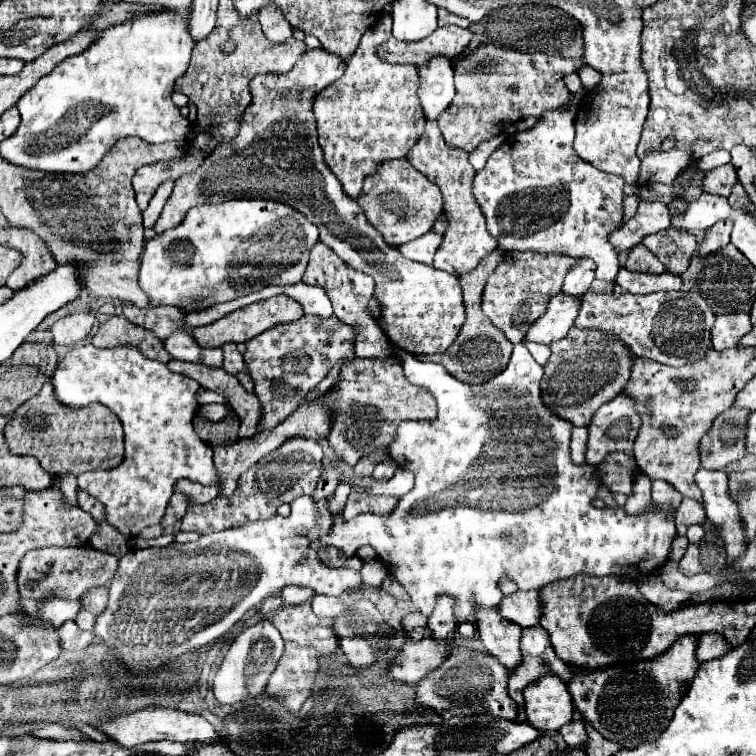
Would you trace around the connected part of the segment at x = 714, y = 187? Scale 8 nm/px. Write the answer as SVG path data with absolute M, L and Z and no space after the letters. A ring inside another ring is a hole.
M724 164L720 168L704 172L702 178L702 190L708 194L718 194L718 196L728 196L734 182L736 182L736 172L732 164Z

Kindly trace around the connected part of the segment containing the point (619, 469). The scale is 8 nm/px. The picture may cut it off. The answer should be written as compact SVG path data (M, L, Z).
M624 452L608 454L608 458L598 466L602 482L612 492L622 492L626 496L632 494L634 478L636 478L636 462L632 456Z

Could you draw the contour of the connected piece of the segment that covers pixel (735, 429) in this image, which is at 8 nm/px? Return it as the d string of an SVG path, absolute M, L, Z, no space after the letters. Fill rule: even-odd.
M728 408L724 410L700 440L700 464L708 470L722 470L730 462L746 454L746 420L750 410Z

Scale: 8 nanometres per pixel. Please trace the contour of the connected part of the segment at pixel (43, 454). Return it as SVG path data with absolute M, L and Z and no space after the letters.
M52 378L46 380L34 398L16 408L12 420L4 428L4 438L10 452L18 456L34 456L52 476L112 470L124 460L122 424L118 416L98 402L84 408L72 408L58 402Z

